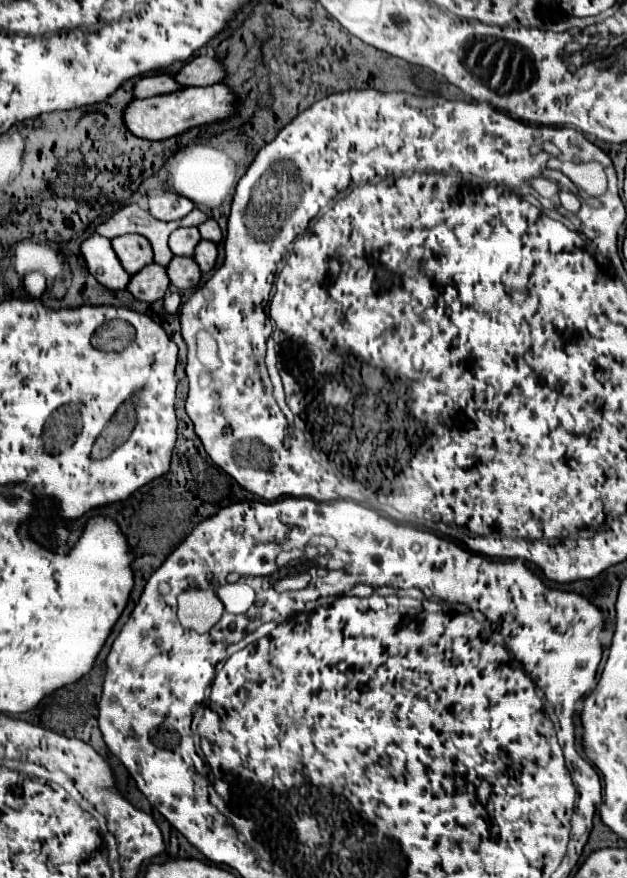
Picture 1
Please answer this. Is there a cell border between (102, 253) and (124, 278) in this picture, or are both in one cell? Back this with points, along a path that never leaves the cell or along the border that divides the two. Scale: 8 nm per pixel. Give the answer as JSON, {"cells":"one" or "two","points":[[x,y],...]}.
{"cells":"one","points":[[109,269]]}

